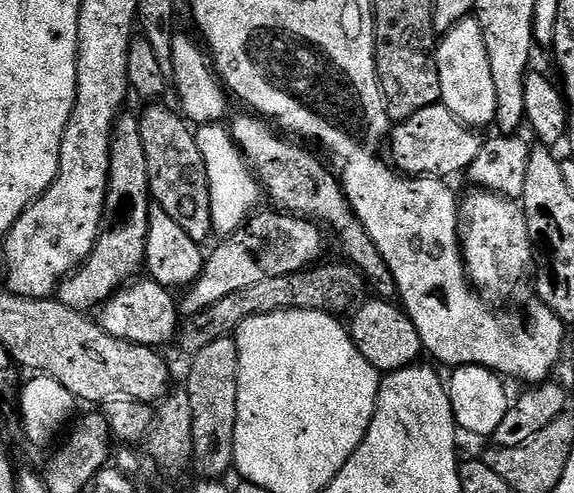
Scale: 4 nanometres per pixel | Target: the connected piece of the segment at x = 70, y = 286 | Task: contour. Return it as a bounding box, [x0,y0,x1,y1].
[55,114,150,313]

